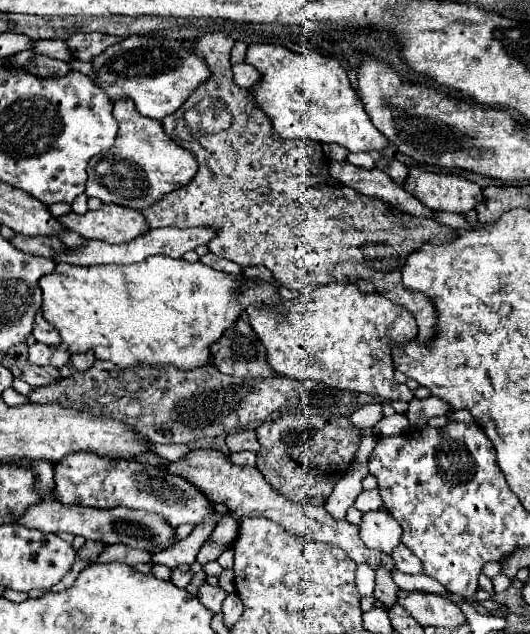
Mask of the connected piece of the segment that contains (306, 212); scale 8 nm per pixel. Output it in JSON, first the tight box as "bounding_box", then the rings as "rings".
{"bounding_box":[141,32,453,342],"rings":[[[207,32],[203,36],[199,36],[195,42],[193,42],[193,52],[207,62],[207,68],[211,72],[211,76],[205,80],[205,84],[197,86],[197,90],[183,102],[183,106],[165,116],[161,120],[163,128],[165,128],[165,134],[169,138],[173,138],[181,148],[189,150],[199,168],[197,168],[197,174],[195,178],[187,184],[187,186],[181,186],[169,194],[165,194],[165,198],[161,198],[159,202],[147,206],[145,210],[141,210],[145,222],[149,228],[163,228],[163,226],[173,226],[173,228],[193,228],[193,226],[211,226],[215,230],[215,236],[209,240],[207,248],[219,256],[219,258],[227,258],[227,260],[233,260],[237,262],[241,268],[249,268],[249,266],[265,266],[271,270],[273,278],[283,284],[285,288],[293,288],[293,290],[299,290],[299,292],[305,292],[305,290],[311,290],[311,288],[317,288],[317,286],[325,286],[325,284],[331,284],[331,282],[357,282],[357,280],[369,280],[375,284],[375,290],[379,294],[383,294],[385,298],[389,298],[391,302],[407,308],[415,320],[417,320],[417,336],[421,336],[421,342],[429,340],[429,336],[433,334],[433,324],[435,324],[435,314],[433,314],[433,304],[431,300],[421,294],[421,292],[413,292],[413,290],[407,290],[403,284],[401,284],[401,266],[403,266],[403,260],[413,252],[417,250],[423,242],[449,242],[453,238],[453,228],[449,226],[443,226],[443,224],[437,224],[435,220],[431,218],[423,218],[423,216],[411,216],[407,212],[401,212],[397,210],[395,206],[379,200],[379,198],[373,198],[373,196],[365,196],[365,194],[359,194],[357,190],[349,188],[349,186],[343,186],[335,180],[329,178],[329,172],[327,172],[327,158],[323,154],[323,146],[319,146],[319,142],[313,142],[313,140],[285,140],[281,136],[277,136],[271,128],[271,122],[269,118],[255,106],[253,102],[253,96],[247,88],[241,88],[233,82],[233,72],[231,72],[231,62],[229,62],[229,52],[233,48],[233,38],[229,38],[227,34],[223,32]]]}

